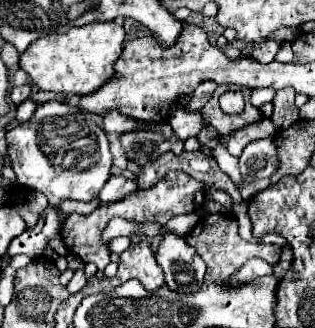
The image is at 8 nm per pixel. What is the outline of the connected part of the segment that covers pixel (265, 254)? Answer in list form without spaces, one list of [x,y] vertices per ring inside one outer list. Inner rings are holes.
[[[207,214],[189,232],[189,236],[187,236],[189,246],[193,246],[197,250],[197,254],[207,264],[205,284],[225,282],[233,272],[237,272],[251,258],[263,258],[263,260],[267,260],[271,264],[277,264],[279,262],[283,248],[279,248],[279,246],[267,246],[267,244],[251,244],[251,242],[245,242],[237,234],[237,228],[239,226],[237,226],[237,220],[235,218],[227,218],[227,216],[221,216],[221,214]]]

